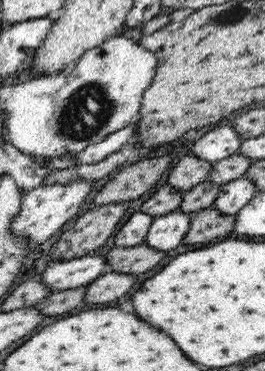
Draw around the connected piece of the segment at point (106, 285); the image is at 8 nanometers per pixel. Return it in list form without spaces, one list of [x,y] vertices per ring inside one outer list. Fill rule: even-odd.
[[[114,271],[105,272],[86,286],[82,303],[102,304],[122,298],[136,284],[136,276],[120,274]]]

